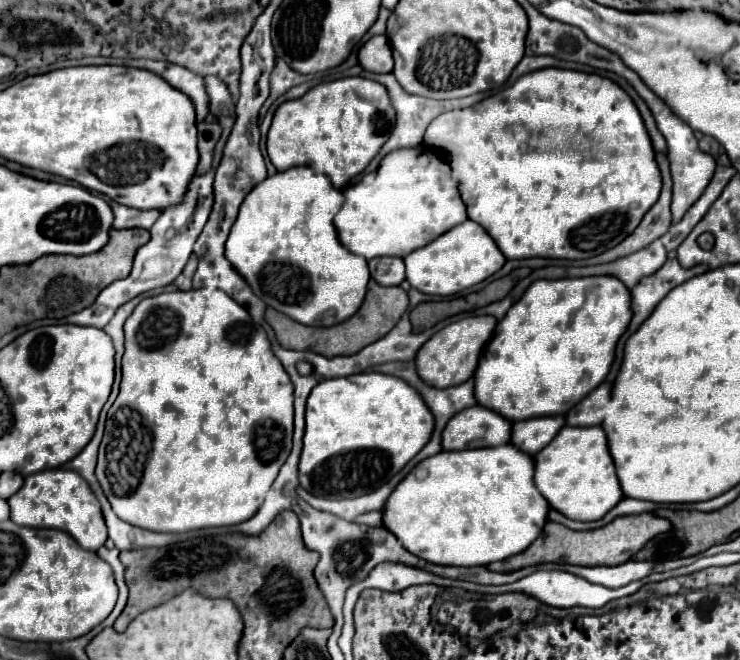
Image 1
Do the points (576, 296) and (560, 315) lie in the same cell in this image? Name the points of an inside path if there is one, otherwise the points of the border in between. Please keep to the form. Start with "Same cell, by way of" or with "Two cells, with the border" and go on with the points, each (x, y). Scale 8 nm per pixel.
Same cell, by way of (568, 305)

